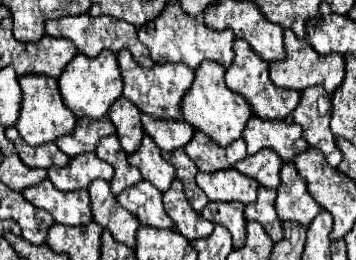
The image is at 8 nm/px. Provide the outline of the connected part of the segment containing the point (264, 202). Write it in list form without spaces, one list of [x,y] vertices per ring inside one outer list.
[[[259,188],[257,202],[249,204],[245,208],[245,220],[255,220],[255,222],[263,224],[263,228],[271,236],[271,240],[279,242],[283,238],[283,224],[275,212],[275,196],[277,196],[275,190]]]

